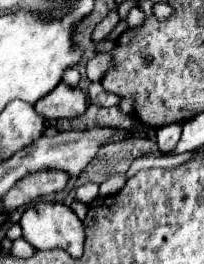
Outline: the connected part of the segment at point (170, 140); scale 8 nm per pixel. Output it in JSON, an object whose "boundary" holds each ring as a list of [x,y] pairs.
{"boundary":[[[167,124],[165,128],[159,128],[157,130],[157,146],[161,152],[171,152],[179,138],[181,138],[181,130],[183,130],[183,124]]]}

